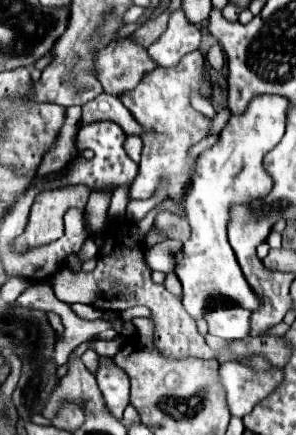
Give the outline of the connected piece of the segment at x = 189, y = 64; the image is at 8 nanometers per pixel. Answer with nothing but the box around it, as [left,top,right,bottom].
[121,51,211,199]

